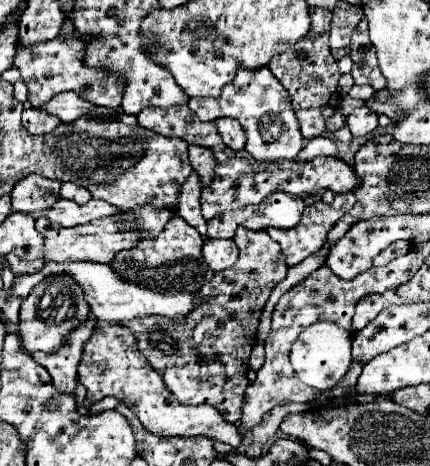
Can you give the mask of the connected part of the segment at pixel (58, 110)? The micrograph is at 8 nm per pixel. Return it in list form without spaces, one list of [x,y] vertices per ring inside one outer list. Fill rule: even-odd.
[[[64,92],[64,94],[58,94],[54,96],[48,104],[42,106],[42,110],[46,110],[48,114],[54,114],[58,116],[62,122],[74,122],[82,116],[88,116],[88,118],[98,118],[94,114],[94,104],[80,98],[76,92]]]

